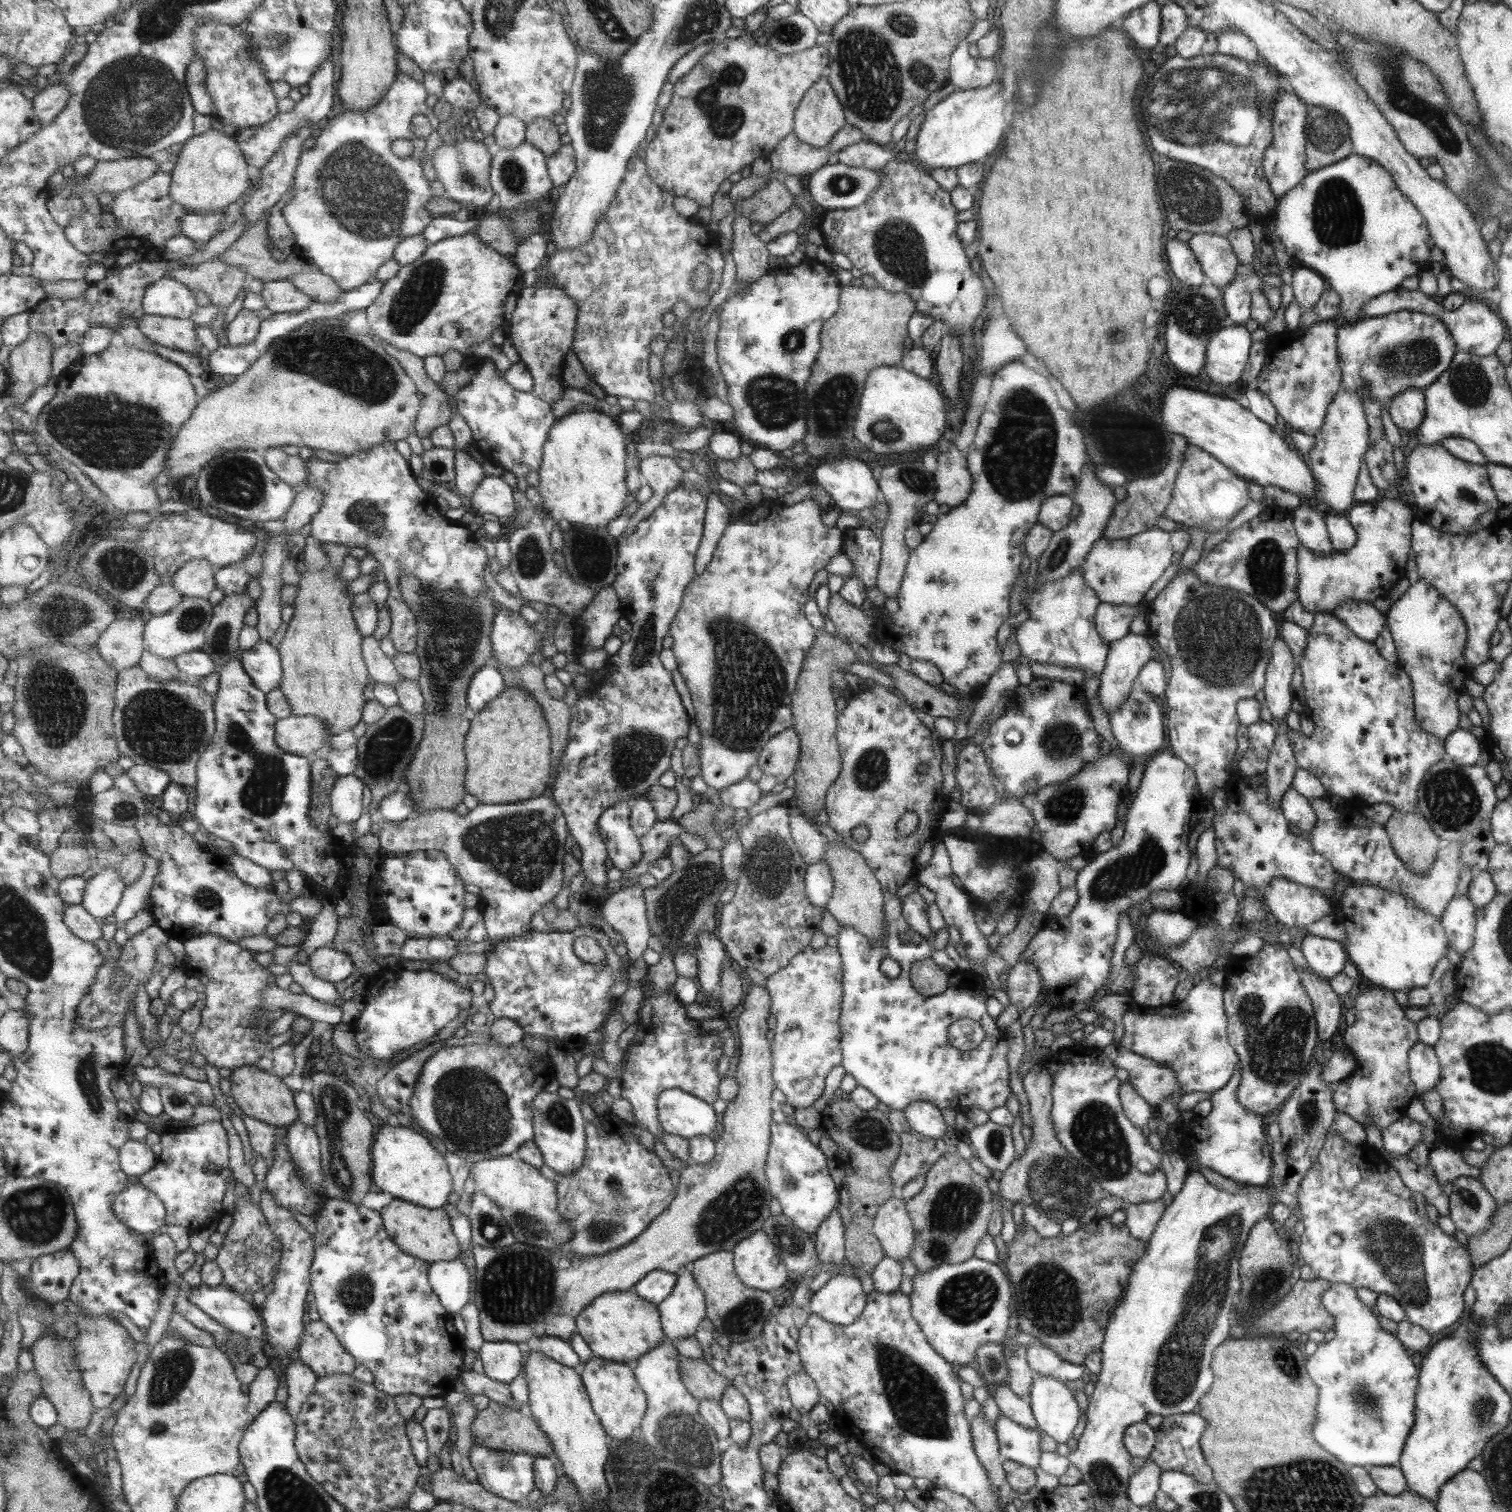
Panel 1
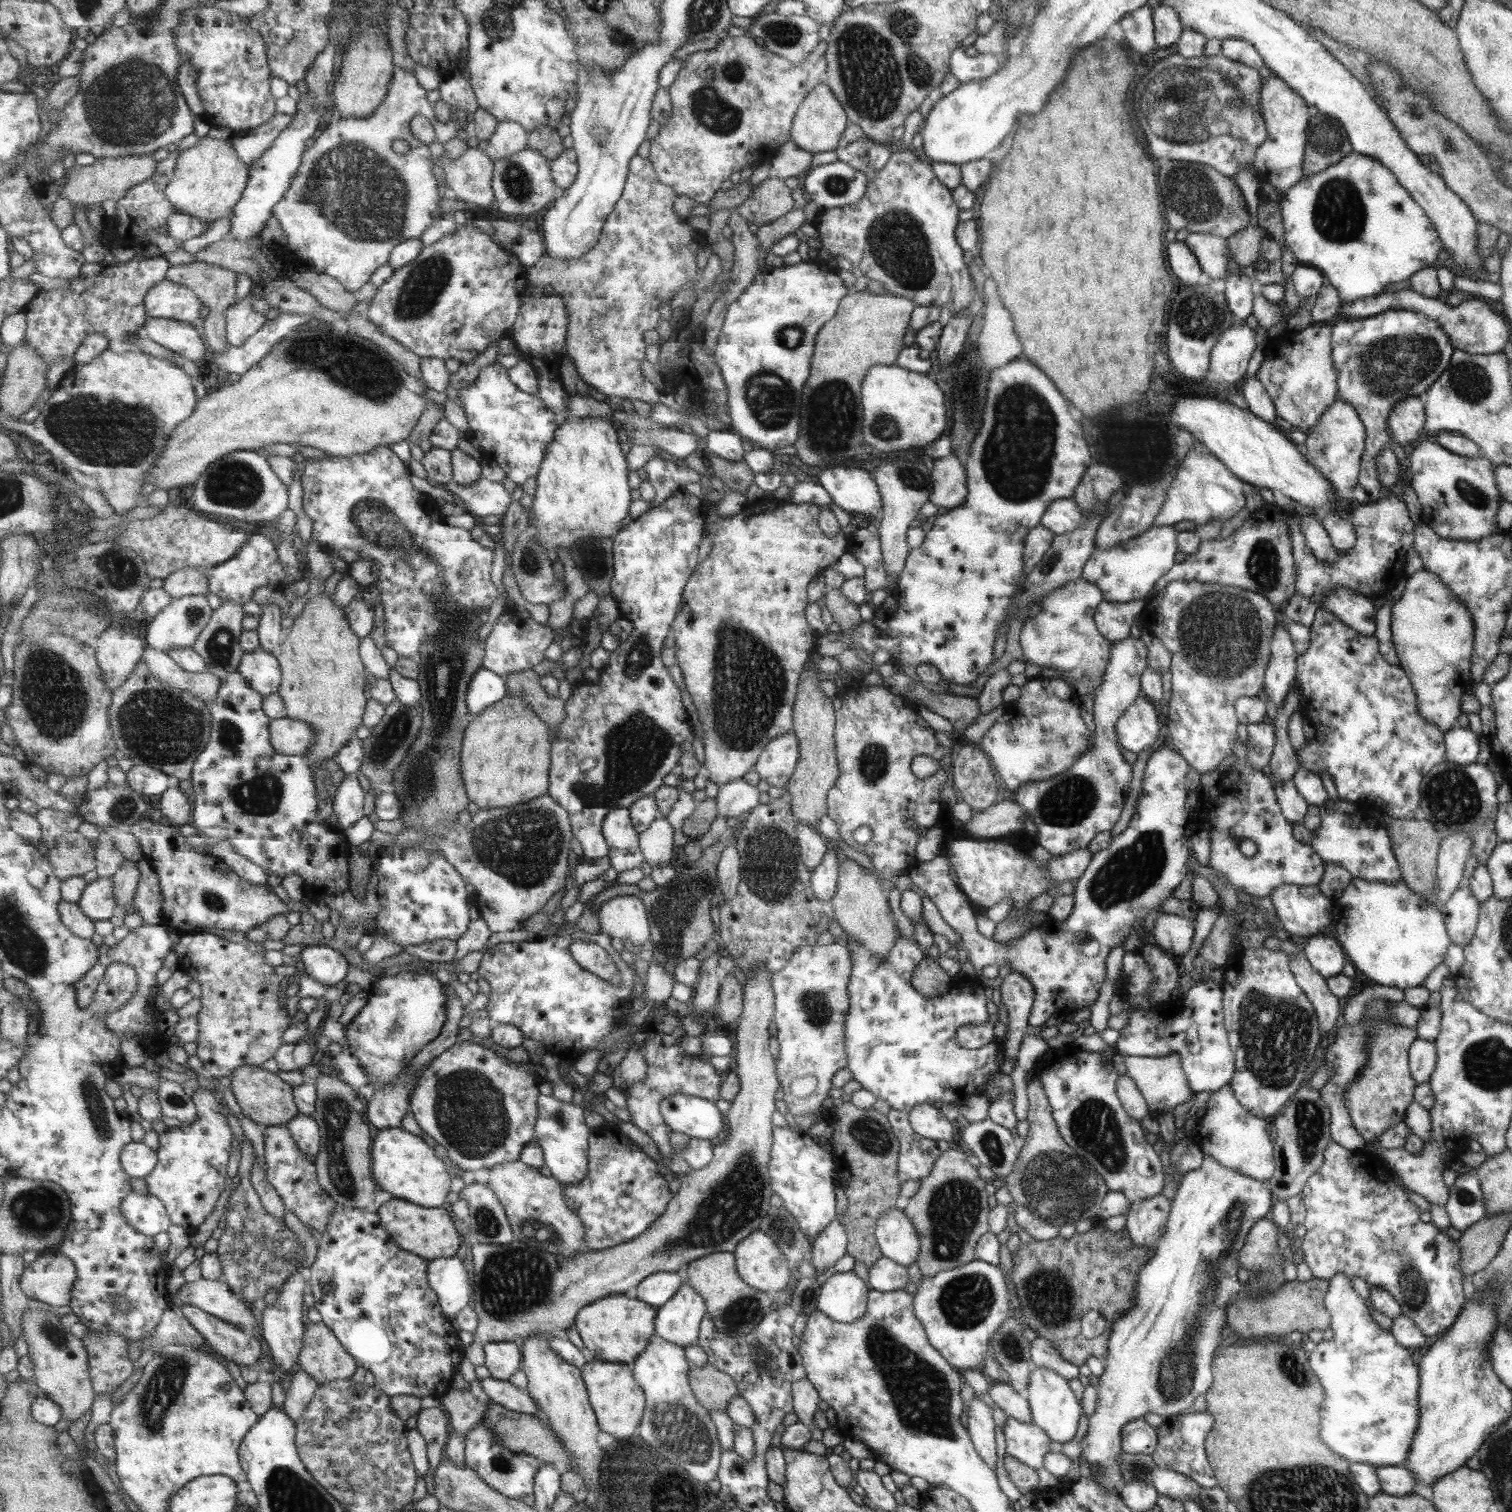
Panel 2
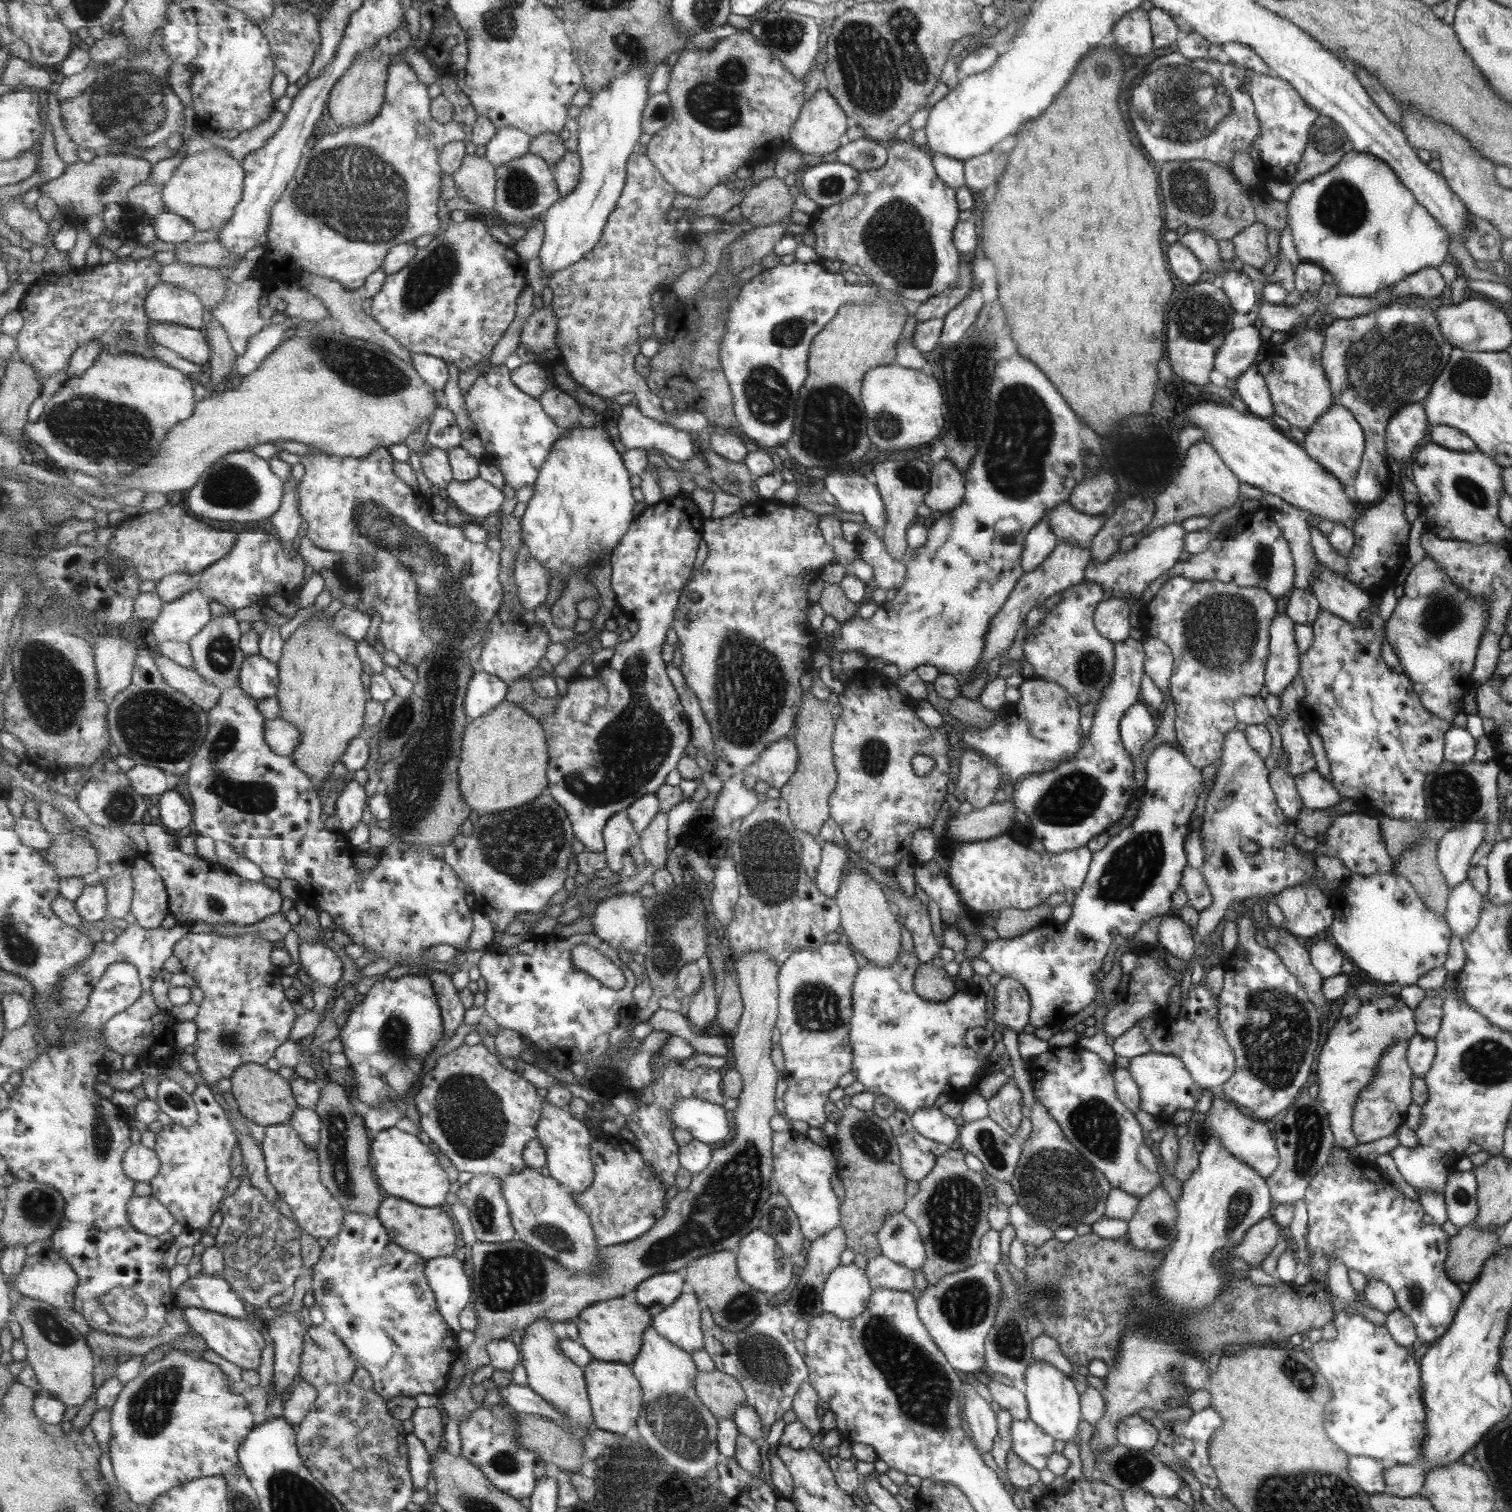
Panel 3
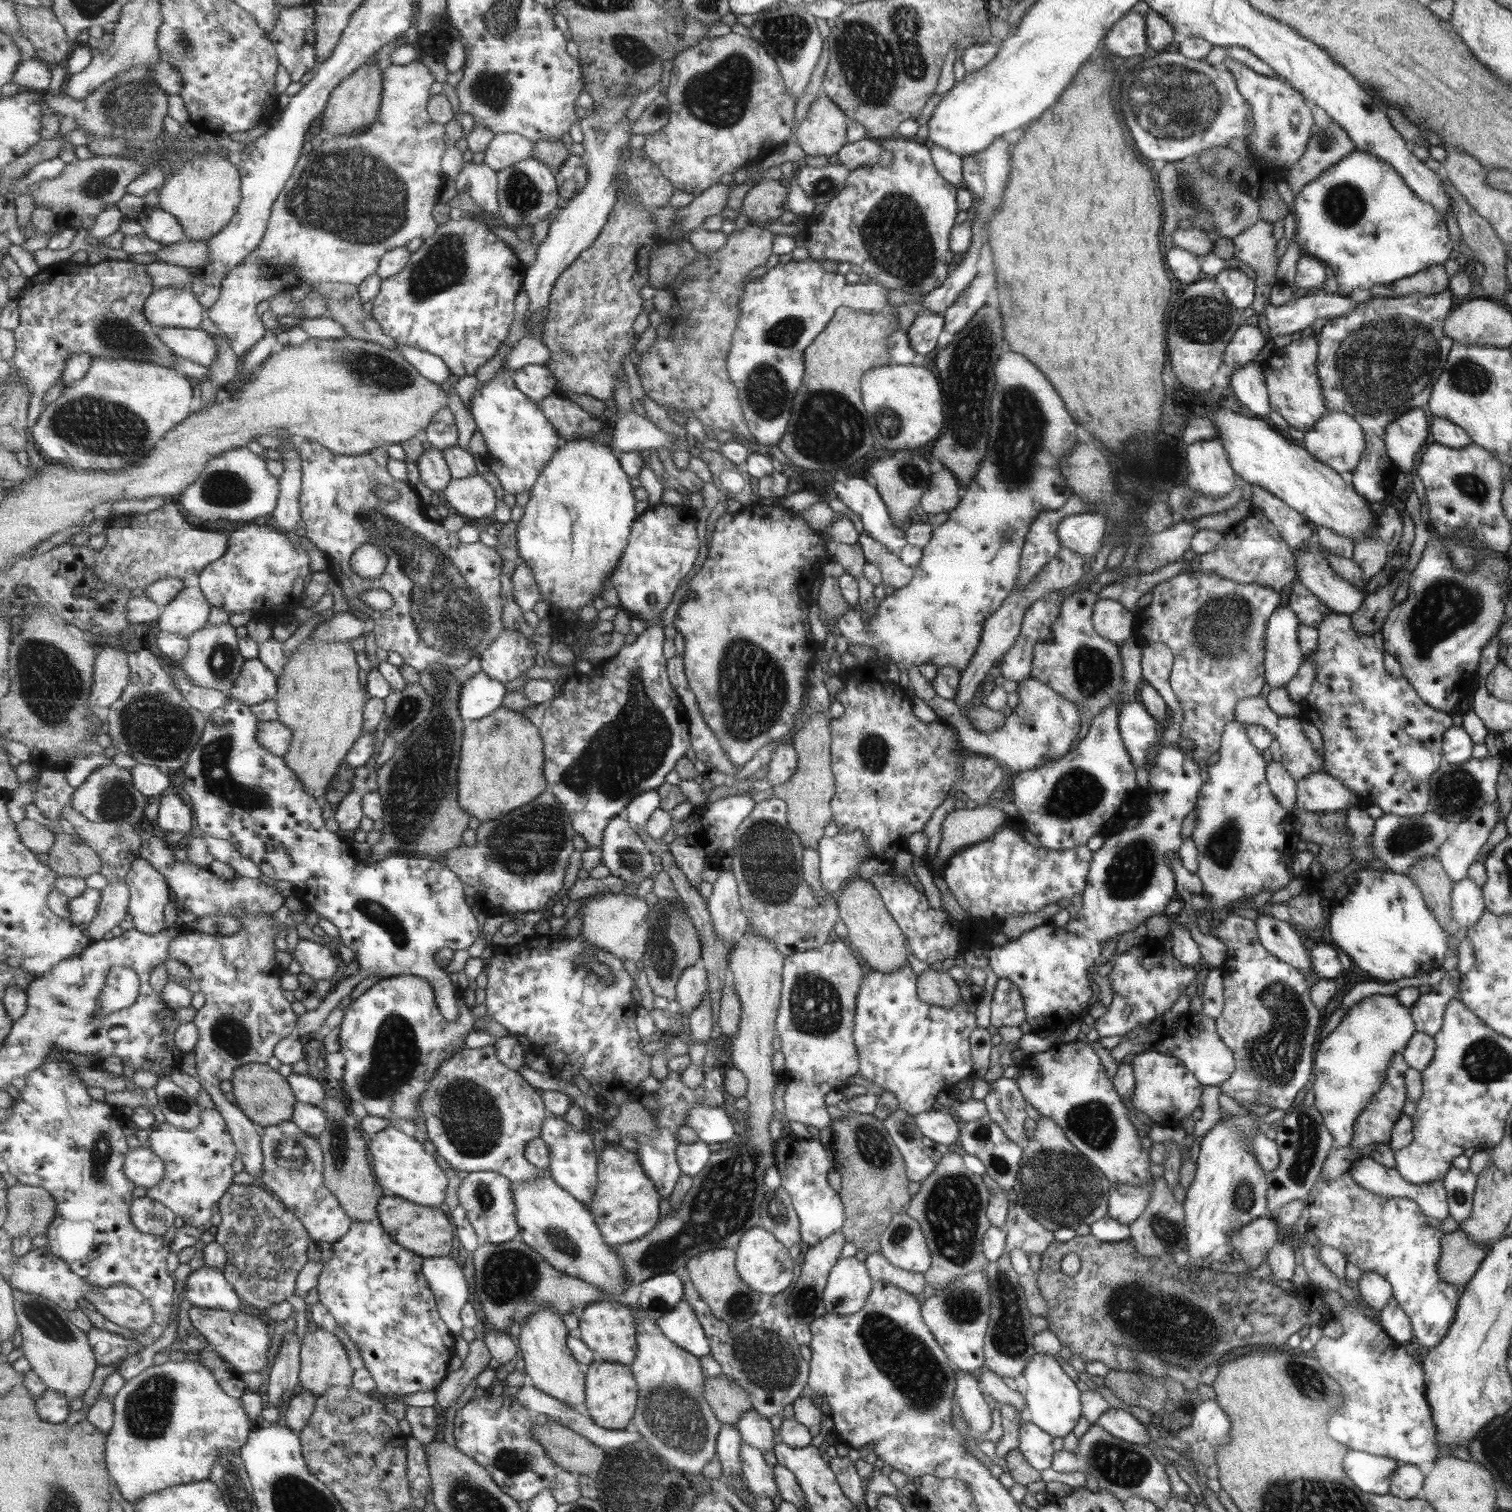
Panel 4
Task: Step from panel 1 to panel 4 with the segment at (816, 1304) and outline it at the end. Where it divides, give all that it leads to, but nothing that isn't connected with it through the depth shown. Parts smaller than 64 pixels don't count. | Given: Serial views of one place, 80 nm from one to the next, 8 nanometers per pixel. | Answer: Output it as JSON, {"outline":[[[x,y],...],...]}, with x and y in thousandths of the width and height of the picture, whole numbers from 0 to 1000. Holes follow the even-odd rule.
{"outline":[[[565,831],[555,831],[550,836],[544,854],[546,868],[561,870],[569,866],[577,851],[577,847],[572,835]]]}

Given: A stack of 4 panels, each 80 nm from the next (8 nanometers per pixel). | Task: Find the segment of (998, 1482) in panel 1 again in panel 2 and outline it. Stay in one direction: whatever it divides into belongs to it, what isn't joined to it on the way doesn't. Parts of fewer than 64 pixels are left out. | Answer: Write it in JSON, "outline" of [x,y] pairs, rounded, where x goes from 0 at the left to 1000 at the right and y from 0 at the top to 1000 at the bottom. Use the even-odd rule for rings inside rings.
{"outline":[[[645,923],[640,930],[640,936],[640,947],[642,947],[645,960],[653,970],[657,971],[659,966],[657,948],[659,942],[655,931]]]}

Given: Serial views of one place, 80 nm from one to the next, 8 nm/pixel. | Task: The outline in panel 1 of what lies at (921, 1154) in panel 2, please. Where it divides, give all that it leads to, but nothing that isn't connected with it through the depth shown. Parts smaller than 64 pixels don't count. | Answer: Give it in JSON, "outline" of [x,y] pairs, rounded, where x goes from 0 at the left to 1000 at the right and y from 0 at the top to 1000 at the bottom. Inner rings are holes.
{"outline":[[[588,735],[589,743],[596,754],[596,761],[589,774],[589,784],[596,786],[601,780],[612,777],[617,769],[626,761],[626,757],[621,753],[606,750],[599,741],[597,735]]]}

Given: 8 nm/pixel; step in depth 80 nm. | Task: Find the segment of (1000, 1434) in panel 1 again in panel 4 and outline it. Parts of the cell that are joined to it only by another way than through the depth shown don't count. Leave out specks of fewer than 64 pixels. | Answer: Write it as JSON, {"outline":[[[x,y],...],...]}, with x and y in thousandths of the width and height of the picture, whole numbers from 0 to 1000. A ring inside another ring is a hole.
{"outline":[[[679,938],[674,943],[674,956],[672,959],[682,971],[687,973],[694,971],[696,966],[696,950]]]}

